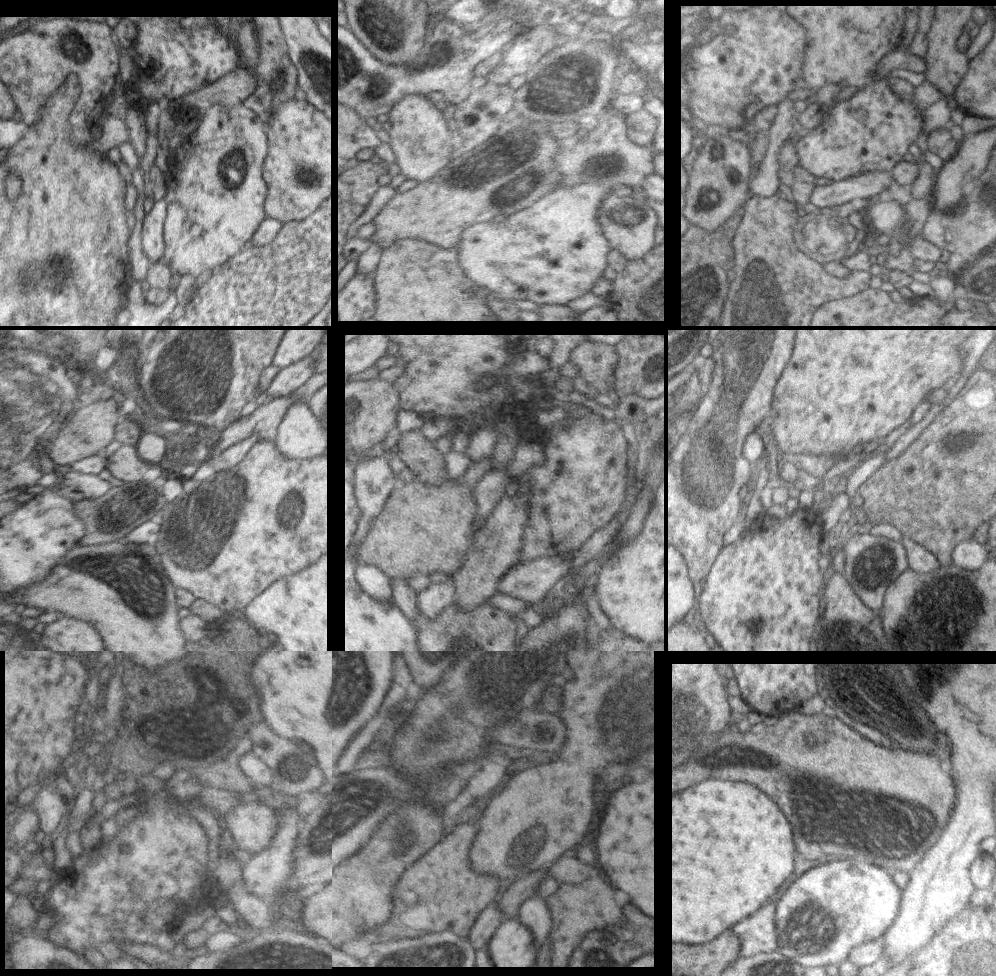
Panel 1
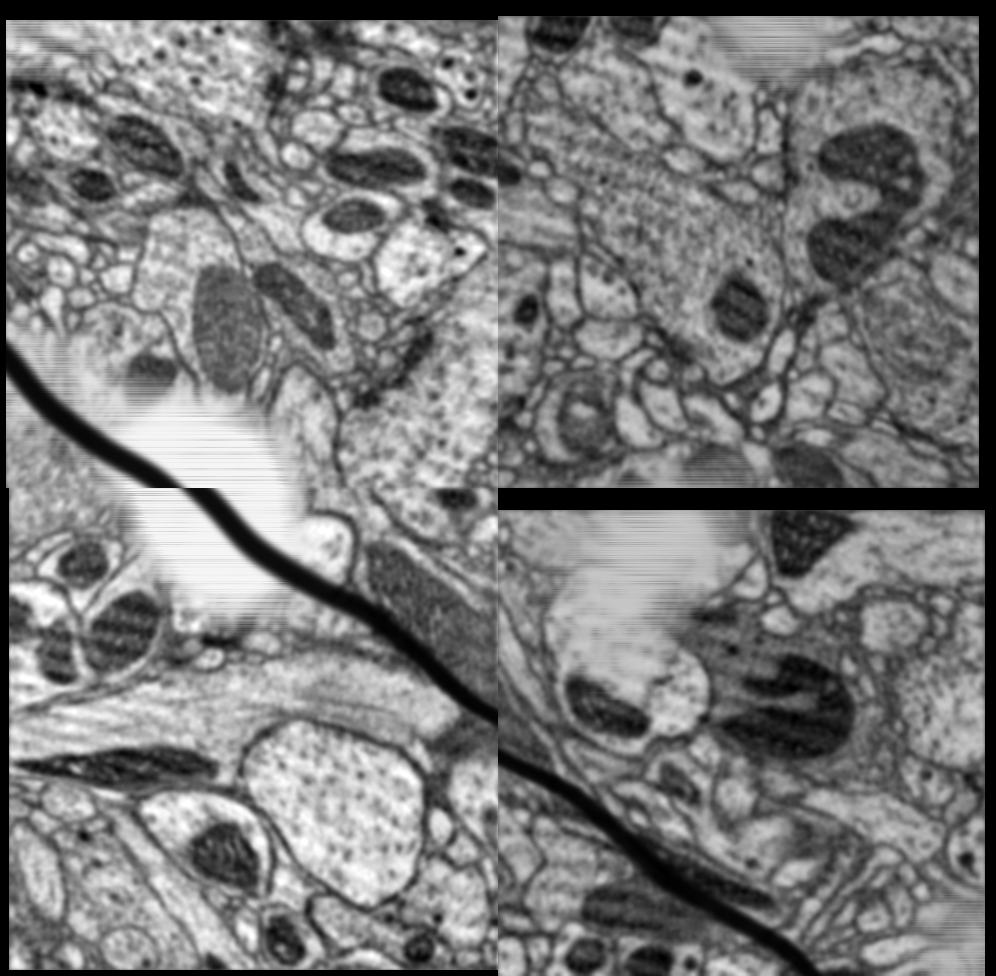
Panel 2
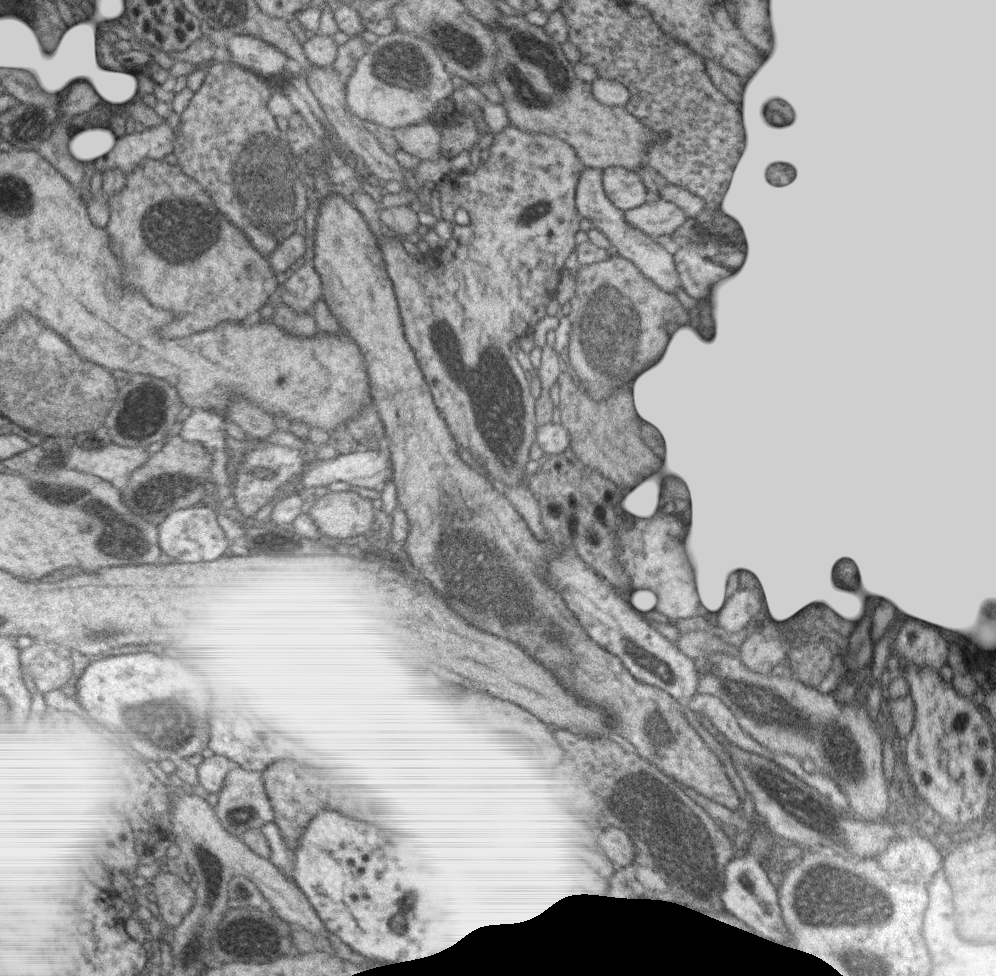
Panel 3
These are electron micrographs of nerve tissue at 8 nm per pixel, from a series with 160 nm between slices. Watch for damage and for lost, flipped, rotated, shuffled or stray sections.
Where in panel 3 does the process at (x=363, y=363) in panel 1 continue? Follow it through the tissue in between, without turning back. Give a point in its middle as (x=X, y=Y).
(x=655, y=217)

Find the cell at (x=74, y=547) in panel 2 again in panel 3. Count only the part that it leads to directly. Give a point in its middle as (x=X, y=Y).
(x=111, y=461)

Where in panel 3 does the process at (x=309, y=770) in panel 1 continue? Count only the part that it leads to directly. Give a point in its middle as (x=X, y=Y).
(x=780, y=714)

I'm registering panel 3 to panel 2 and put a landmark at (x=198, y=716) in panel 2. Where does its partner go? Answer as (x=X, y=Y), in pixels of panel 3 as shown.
(x=190, y=593)

